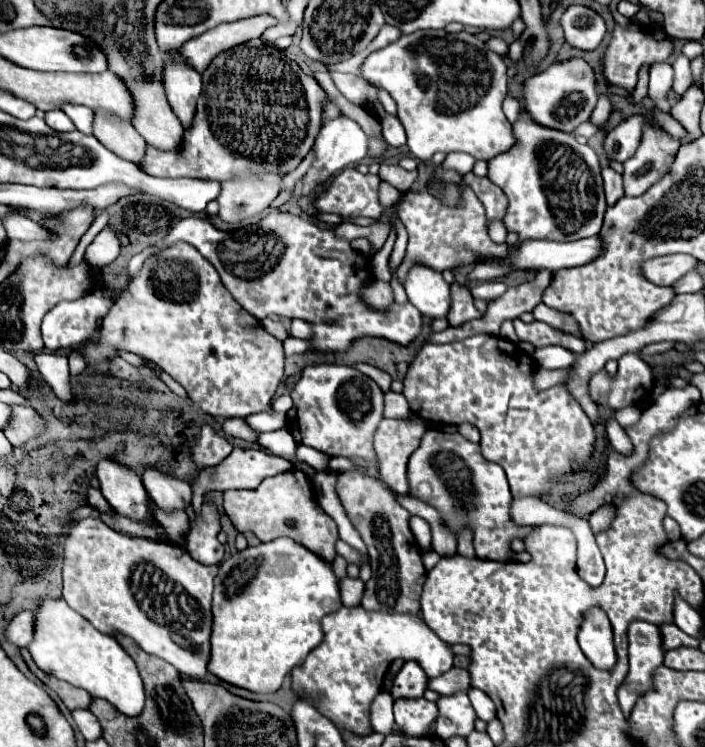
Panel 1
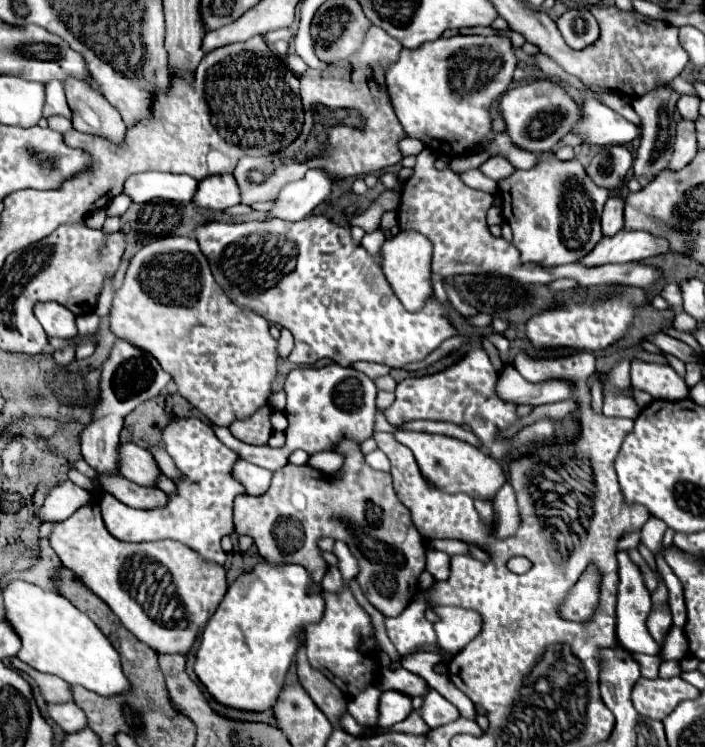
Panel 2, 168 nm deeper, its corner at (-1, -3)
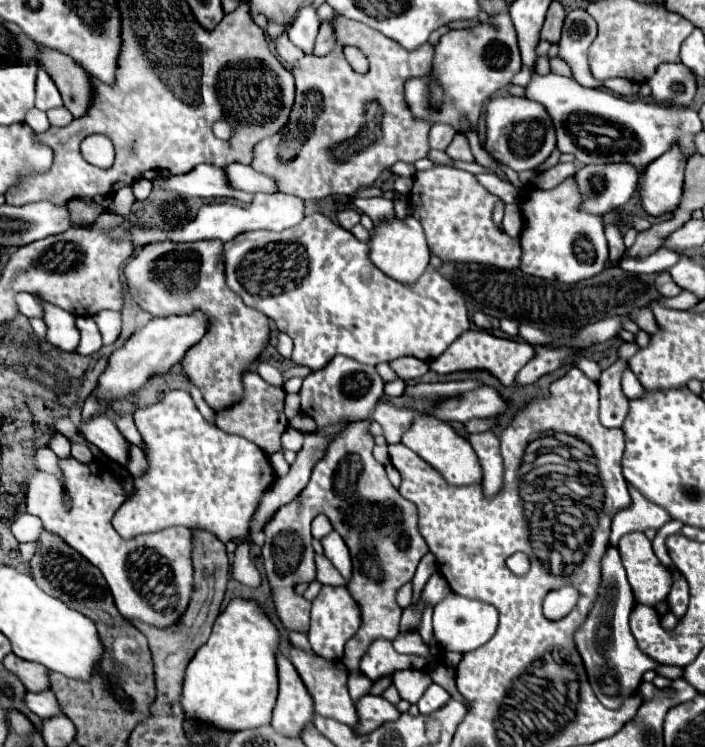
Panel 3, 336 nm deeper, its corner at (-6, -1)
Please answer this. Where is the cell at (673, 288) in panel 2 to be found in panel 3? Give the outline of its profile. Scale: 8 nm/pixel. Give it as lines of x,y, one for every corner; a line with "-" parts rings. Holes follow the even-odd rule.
668,271
660,273
660,275
656,277
654,285
656,285
656,289
658,289
658,293
660,293
662,297
674,297
674,295
680,295
680,293
682,293
682,287
678,287
678,285
672,281
672,277
670,277

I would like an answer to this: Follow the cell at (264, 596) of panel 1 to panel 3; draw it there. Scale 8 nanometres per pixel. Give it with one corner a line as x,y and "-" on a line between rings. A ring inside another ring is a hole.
234,597
216,617
210,639
188,663
182,691
186,717
230,731
268,725
278,697
278,647
280,631
264,605

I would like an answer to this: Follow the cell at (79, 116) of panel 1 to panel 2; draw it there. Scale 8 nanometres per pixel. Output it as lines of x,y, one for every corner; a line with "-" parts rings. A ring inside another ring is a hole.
49,81
49,83
45,85
43,117
51,117
51,115
71,117
71,109
69,109
69,105
67,105
65,91
63,91
63,85
61,85
59,81

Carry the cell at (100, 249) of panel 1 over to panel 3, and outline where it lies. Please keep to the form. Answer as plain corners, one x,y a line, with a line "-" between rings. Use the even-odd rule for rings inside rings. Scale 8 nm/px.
122,187
122,189
118,189
116,193
114,193
114,197
112,197
112,203
110,203
110,211
112,213
118,213
118,215
128,215
130,213
130,209
132,209
132,205
134,205
134,195
132,195
132,189
130,187

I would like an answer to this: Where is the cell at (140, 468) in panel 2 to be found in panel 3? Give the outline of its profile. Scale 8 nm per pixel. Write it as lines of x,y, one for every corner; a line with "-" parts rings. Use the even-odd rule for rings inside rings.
110,415
94,417
88,423
80,423
80,429
84,437
94,443
108,459
116,461
118,465
126,467
130,459
130,443
128,439
118,431
114,419

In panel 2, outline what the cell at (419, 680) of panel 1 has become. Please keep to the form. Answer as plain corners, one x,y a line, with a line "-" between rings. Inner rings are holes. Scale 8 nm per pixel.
385,691
379,697
379,721
377,727
391,727
403,721
411,713
411,699
397,691

